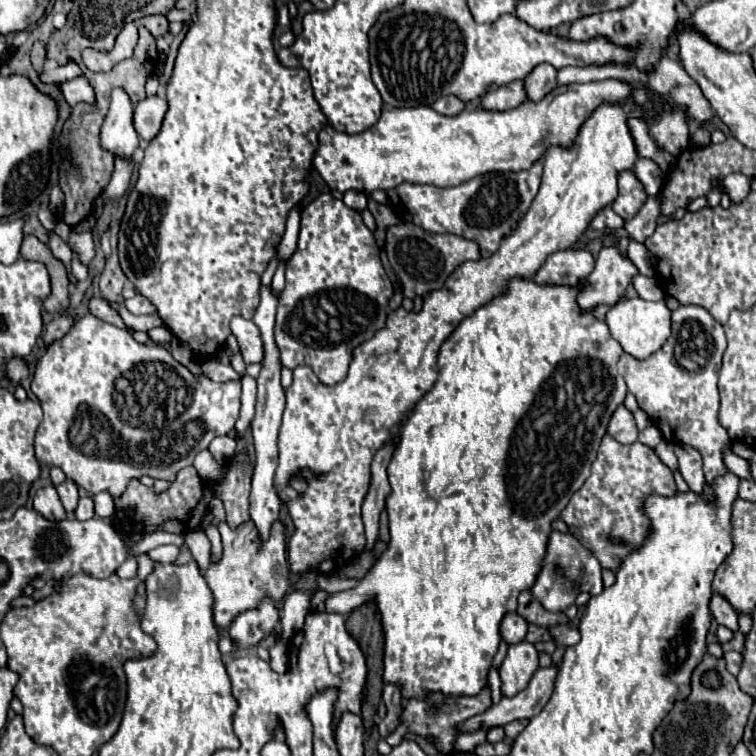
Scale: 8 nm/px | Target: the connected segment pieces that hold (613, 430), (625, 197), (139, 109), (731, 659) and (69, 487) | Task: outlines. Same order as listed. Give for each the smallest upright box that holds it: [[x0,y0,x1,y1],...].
[[608,405,638,443],[612,169,646,219],[134,95,168,141],[724,651,742,675],[56,479,78,513]]

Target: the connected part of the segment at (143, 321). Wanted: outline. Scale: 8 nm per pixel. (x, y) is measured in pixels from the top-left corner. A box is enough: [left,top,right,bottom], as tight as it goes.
[110,303,162,331]

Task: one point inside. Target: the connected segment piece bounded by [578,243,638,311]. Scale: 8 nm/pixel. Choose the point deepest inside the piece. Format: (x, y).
(613, 273)

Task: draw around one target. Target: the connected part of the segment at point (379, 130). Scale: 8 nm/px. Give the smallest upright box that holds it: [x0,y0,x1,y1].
[314,79,674,193]

